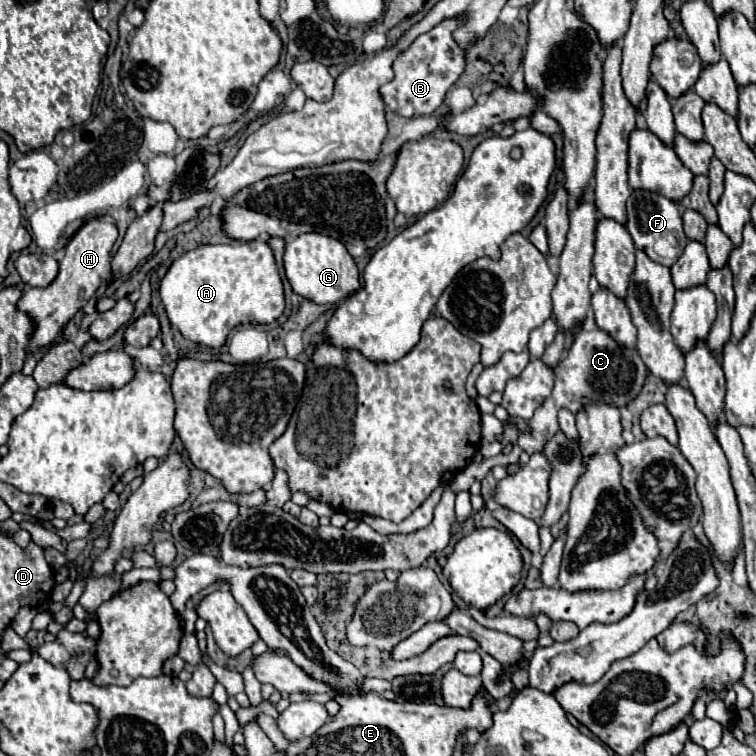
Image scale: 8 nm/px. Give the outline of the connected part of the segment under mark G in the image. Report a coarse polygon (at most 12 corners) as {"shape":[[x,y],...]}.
{"shape":[[303,233],[285,247],[291,289],[339,303],[359,289],[345,245]]}

